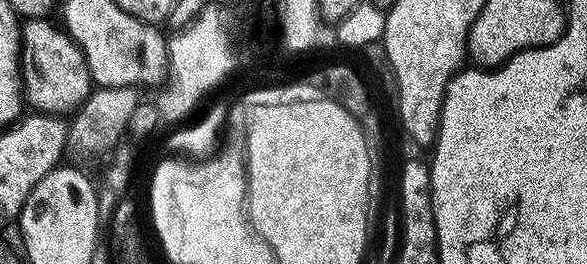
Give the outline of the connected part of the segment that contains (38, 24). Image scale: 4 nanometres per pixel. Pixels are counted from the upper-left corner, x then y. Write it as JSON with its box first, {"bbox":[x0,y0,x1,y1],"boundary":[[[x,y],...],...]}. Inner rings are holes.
{"bbox":[22,18,92,116],"boundary":[[[28,18],[22,23],[22,93],[32,111],[67,116],[77,111],[92,94],[91,69],[67,31],[49,23],[47,18]]]}

